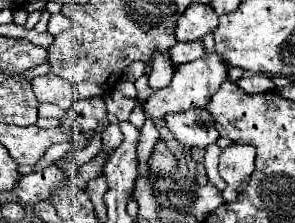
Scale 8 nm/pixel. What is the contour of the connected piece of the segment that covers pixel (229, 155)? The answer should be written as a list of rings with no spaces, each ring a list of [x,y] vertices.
[[[231,144],[225,148],[219,158],[219,174],[227,182],[223,190],[225,202],[233,202],[237,198],[237,188],[251,176],[255,170],[255,148],[249,144]]]

